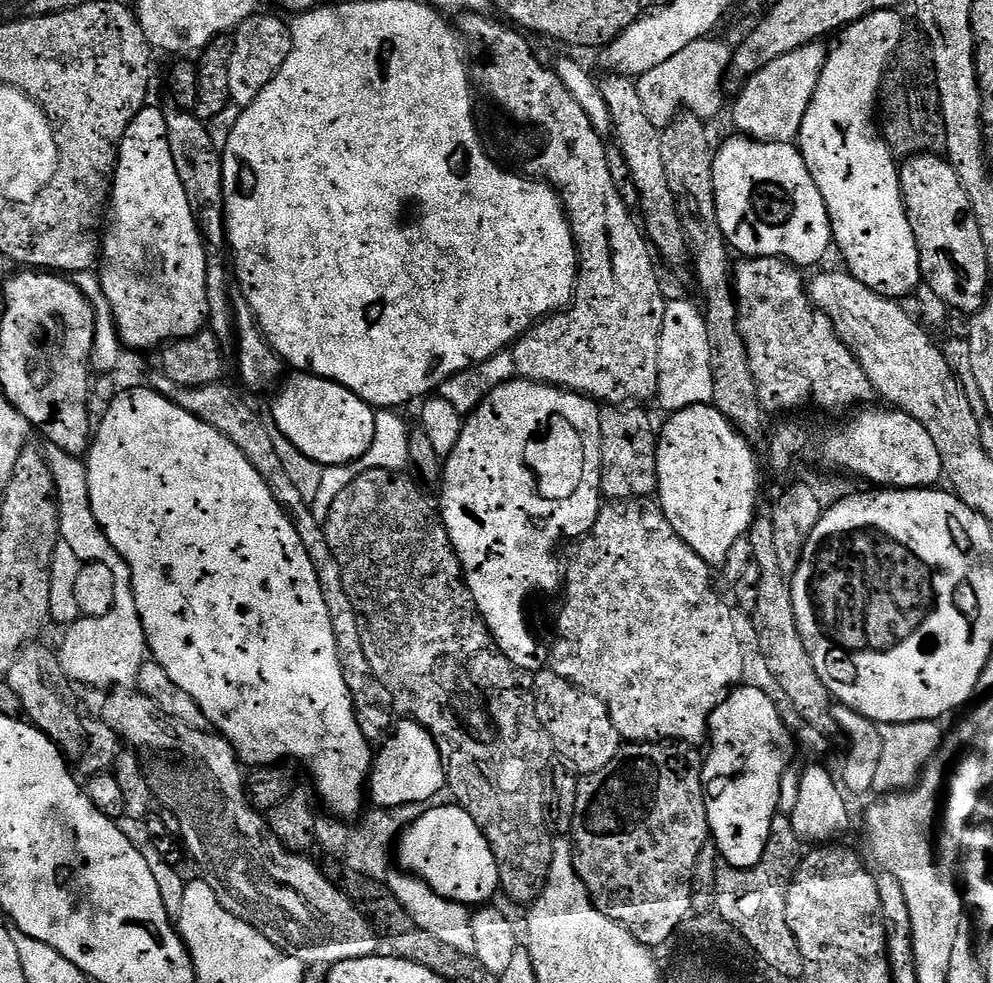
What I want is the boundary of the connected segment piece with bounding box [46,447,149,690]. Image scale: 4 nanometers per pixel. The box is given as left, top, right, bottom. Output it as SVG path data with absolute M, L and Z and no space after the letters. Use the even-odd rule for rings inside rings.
M49 447L46 452L48 465L56 479L56 502L60 506L60 534L62 539L54 550L50 570L50 617L60 624L72 624L64 636L64 645L59 645L58 655L66 674L77 685L97 684L107 690L128 690L135 685L138 674L149 655L148 639L134 602L132 570L118 550L110 546L110 538L98 526L94 510L90 506L88 465L79 456L66 454L60 448ZM84 556L84 557L80 557ZM82 558L114 570L114 606L110 614L81 618L76 598L78 570ZM116 684L116 685L115 685Z

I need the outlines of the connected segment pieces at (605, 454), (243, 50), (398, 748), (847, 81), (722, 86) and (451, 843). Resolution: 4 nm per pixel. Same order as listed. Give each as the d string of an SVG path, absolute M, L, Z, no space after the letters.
M609 404L600 410L600 490L612 502L651 497L658 486L658 428L640 408Z
M257 14L235 29L231 46L230 94L232 104L238 106L237 109L243 110L250 106L250 102L254 102L254 98L258 98L258 94L262 94L262 90L266 90L274 74L282 70L282 62L286 62L292 49L292 30L276 16Z
M411 718L399 719L392 736L377 751L369 772L368 796L375 807L392 809L406 803L428 800L447 785L446 762L439 741Z
M896 10L872 12L861 20L855 20L847 28L840 29L831 41L832 48L830 44L827 49L824 69L818 78L814 98L810 98L806 118L802 118L798 137L799 150L826 202L832 223L832 239L848 263L845 264L847 271L858 278L858 282L870 286L870 290L889 298L904 298L900 296L910 295L922 284L918 246L910 226L908 209L904 207L904 195L900 193L900 170L874 119L878 112L878 93L884 81L884 69L906 34L900 15Z
M705 38L698 42L690 42L686 50L674 54L674 58L666 58L666 62L654 66L654 70L646 70L636 80L638 98L642 101L642 110L654 126L663 130L674 117L687 110L699 116L705 122L720 112L726 97L726 77L728 67L732 65L733 45L717 38Z
M455 803L423 814L399 833L399 844L399 867L425 880L442 898L465 906L484 906L492 895L500 892L498 862L494 850L490 850L490 842L486 842L482 830L478 830L478 822Z

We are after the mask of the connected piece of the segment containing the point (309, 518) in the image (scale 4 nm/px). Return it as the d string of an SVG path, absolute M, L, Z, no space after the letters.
M160 378L154 384L155 391L160 392L170 402L174 402L186 414L194 414L206 426L214 426L218 434L230 438L242 454L262 474L266 486L270 486L270 494L274 494L277 502L284 507L284 512L292 519L298 530L298 538L302 538L302 546L306 546L306 554L310 554L310 562L314 562L314 570L318 574L318 586L322 586L322 598L326 602L326 610L330 610L330 626L334 626L336 645L338 646L338 662L342 666L342 674L346 678L346 686L350 690L352 700L356 704L357 713L369 729L384 728L393 723L394 709L392 695L374 674L370 662L366 659L366 650L362 650L362 630L358 626L358 614L354 610L354 602L350 602L350 594L346 594L346 586L342 586L342 566L338 566L338 558L334 558L334 550L330 550L330 542L326 542L324 526L314 518L312 506L302 498L302 494L289 478L274 446L273 429L269 421L264 420L231 388L227 382L202 386L182 386L173 380Z

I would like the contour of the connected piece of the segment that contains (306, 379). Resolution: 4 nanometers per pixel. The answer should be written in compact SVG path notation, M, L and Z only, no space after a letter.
M292 374L288 381L283 381L284 389L276 396L272 404L271 423L275 431L280 432L306 454L306 458L314 458L314 462L325 466L330 464L348 464L351 460L362 458L366 450L374 442L374 418L377 413L371 404L367 404L362 398L358 398L350 390L346 390L341 384L332 380L323 380L320 376L311 374Z

